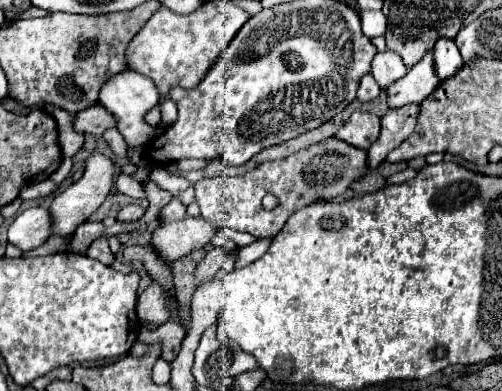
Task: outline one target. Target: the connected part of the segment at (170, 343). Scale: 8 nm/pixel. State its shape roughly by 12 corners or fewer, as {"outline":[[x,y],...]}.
{"outline":[[173,314],[155,330],[141,328],[139,342],[161,342],[173,362],[187,330]]}

